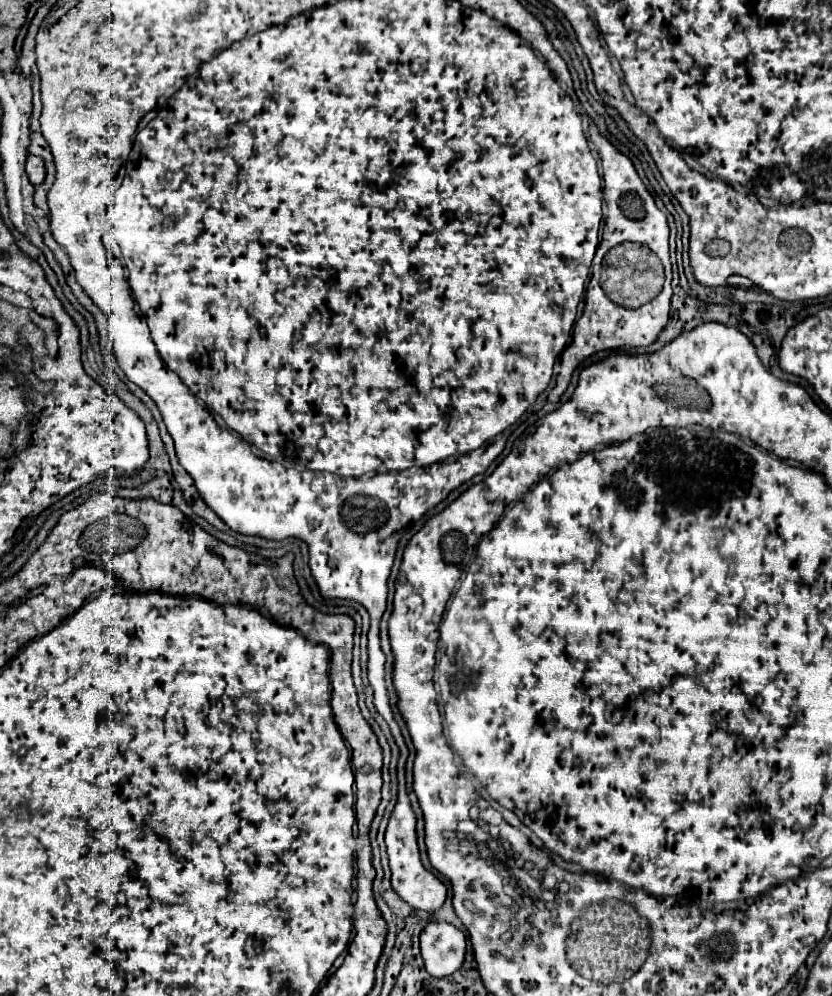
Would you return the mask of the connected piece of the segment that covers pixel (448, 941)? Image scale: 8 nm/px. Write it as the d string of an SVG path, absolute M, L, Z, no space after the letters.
M429 922L421 932L421 954L425 970L433 978L445 978L463 964L465 934L447 922Z

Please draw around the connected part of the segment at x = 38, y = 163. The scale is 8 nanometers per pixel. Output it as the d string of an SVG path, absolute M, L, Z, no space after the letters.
M27 156L27 164L25 164L25 168L27 168L27 176L29 176L29 180L37 186L37 184L41 184L43 180L45 180L45 166L43 166L43 158L39 158L39 156Z

